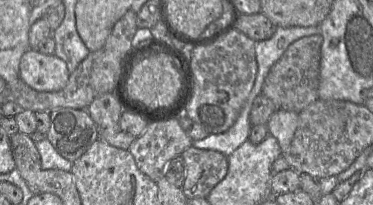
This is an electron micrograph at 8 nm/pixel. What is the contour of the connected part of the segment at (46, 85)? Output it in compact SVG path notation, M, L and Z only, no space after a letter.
M29 48L21 57L19 64L19 77L23 82L36 91L59 91L66 86L69 76L70 73L67 64L56 55L45 55L37 52L37 50Z

